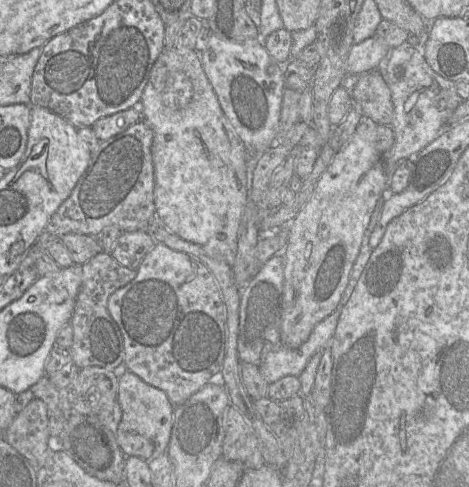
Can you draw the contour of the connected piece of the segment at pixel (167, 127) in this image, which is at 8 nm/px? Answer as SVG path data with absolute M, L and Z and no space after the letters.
M164 48L151 70L138 108L143 117L141 121L154 133L152 159L157 218L177 236L200 245L210 256L226 262L232 268L237 254L242 212L249 199L249 151L223 112L198 52L188 48Z

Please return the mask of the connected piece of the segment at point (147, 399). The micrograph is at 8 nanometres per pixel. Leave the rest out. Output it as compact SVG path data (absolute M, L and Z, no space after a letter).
M127 370L119 378L118 403L122 418L115 432L116 442L125 456L137 456L150 461L167 451L170 443L175 406L167 394Z

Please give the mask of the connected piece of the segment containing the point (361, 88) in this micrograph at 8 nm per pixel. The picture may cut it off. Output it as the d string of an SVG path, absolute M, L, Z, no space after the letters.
M378 70L362 75L351 91L353 105L378 125L392 128L394 105L391 91Z

